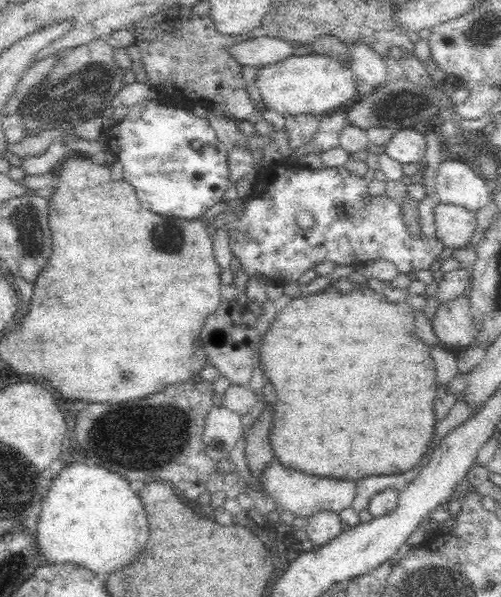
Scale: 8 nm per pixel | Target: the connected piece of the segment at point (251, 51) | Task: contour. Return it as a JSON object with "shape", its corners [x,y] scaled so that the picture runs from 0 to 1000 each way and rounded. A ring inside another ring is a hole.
{"shape":[[[531,57],[511,60],[483,75],[461,80],[461,89],[485,109],[511,116],[535,114],[587,92],[587,74]]]}

